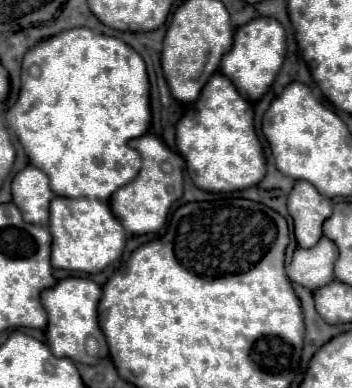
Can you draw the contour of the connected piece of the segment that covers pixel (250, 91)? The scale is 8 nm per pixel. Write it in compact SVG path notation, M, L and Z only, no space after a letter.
M255 18L235 30L233 46L221 58L221 74L233 80L235 88L249 102L257 102L275 80L285 58L285 30L275 18Z

